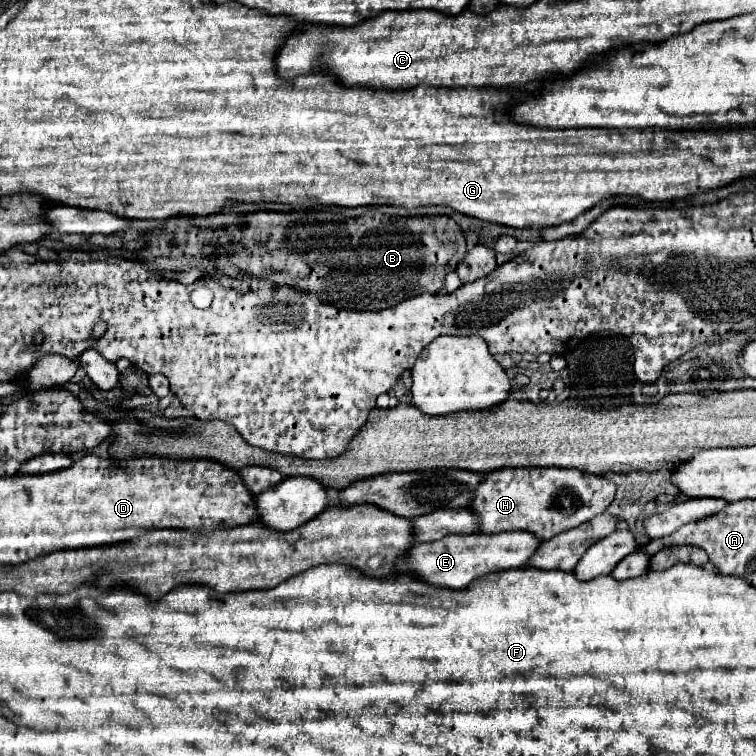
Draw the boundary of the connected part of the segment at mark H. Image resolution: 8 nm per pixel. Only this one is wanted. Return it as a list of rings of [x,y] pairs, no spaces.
[[[503,467],[483,475],[469,509],[479,517],[479,533],[527,531],[539,541],[549,541],[603,513],[613,497],[615,483],[599,475],[559,467]]]

